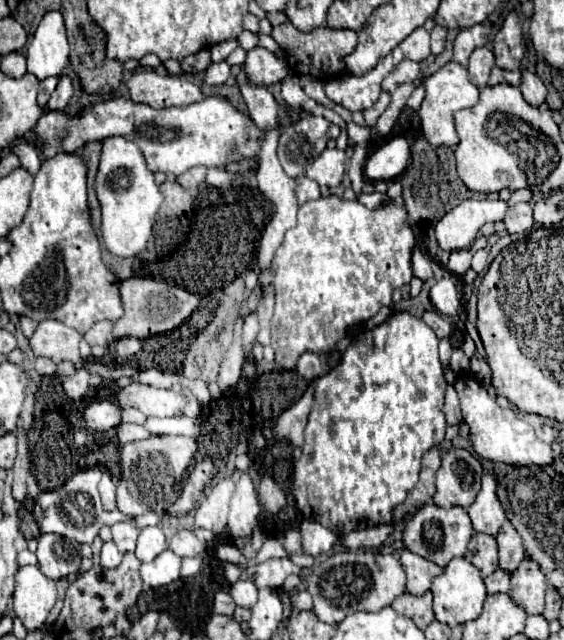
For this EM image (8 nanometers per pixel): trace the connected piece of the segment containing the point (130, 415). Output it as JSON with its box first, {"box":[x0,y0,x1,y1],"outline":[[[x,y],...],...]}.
{"box":[122,408,147,424],"outline":[[[127,408],[122,410],[122,422],[143,424],[146,420],[147,417],[140,414],[140,411],[135,408]]]}

